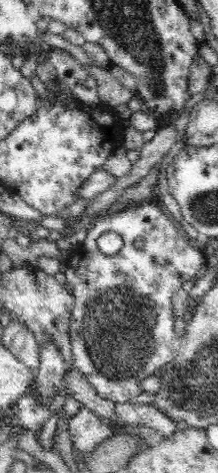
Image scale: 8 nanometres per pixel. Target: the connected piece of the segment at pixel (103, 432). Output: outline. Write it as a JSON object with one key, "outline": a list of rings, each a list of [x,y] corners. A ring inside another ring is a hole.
{"outline":[[[85,406],[68,418],[66,424],[73,444],[81,453],[93,452],[101,442],[117,433],[117,429],[101,420]]]}

